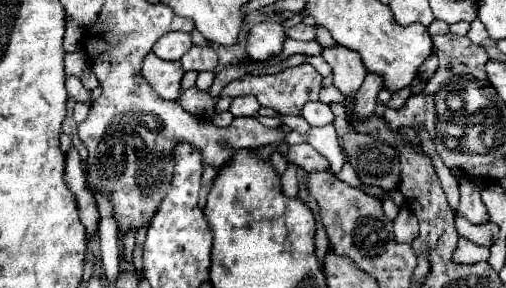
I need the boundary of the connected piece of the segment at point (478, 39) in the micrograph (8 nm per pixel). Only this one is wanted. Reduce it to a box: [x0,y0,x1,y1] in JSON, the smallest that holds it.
[467,20,489,44]

